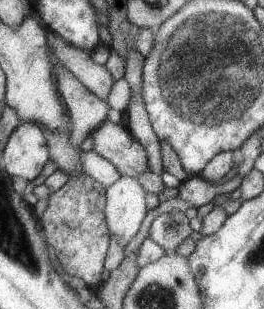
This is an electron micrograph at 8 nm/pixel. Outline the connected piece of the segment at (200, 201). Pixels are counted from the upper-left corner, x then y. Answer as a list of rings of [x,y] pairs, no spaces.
[[[239,174],[222,185],[210,183],[199,175],[193,175],[182,181],[177,196],[191,203],[195,208],[202,207],[203,211],[205,207],[210,206],[217,195],[230,193],[239,188],[241,183],[242,178]]]

